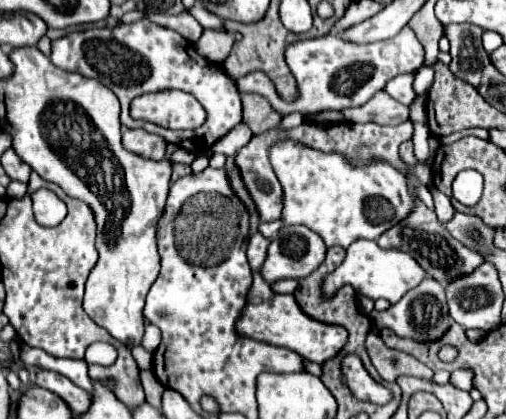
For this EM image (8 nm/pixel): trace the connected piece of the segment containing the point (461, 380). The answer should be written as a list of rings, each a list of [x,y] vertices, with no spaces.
[[[456,369],[454,373],[452,373],[452,377],[450,377],[450,383],[456,383],[456,387],[464,387],[464,391],[470,391],[474,385],[472,385],[472,381],[474,381],[474,373],[470,371],[470,369]]]

